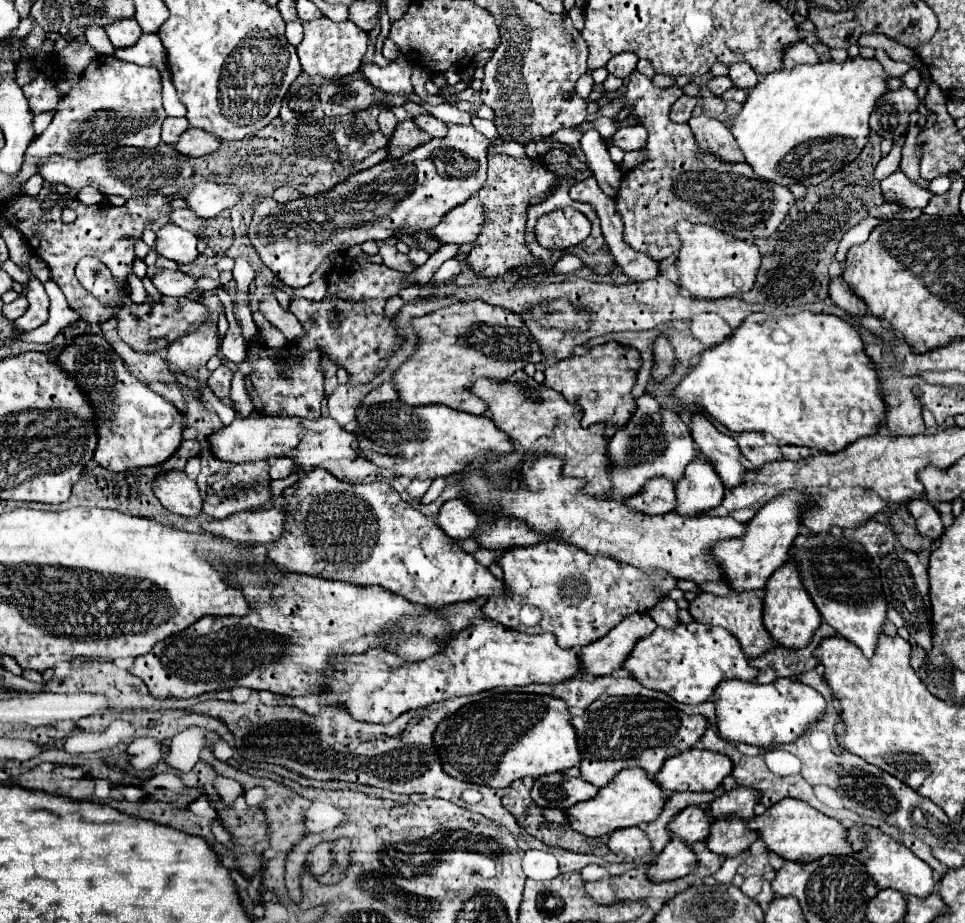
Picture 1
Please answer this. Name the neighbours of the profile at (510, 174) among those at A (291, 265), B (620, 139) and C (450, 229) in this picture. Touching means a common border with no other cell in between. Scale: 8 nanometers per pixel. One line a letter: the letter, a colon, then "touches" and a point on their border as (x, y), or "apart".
A: touches (486, 174)
B: apart
C: touches (482, 216)

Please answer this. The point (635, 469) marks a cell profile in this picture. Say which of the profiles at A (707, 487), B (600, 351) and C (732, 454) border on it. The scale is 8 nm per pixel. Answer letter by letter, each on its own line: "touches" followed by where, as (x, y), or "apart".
A: touches (685, 469)
B: touches (627, 421)
C: touches (693, 441)

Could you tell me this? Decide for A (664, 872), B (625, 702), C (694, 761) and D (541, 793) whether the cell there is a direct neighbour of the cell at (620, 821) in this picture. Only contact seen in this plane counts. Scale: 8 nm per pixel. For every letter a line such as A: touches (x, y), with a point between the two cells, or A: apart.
A: apart
B: touches (628, 768)
C: touches (659, 784)
D: touches (584, 800)

